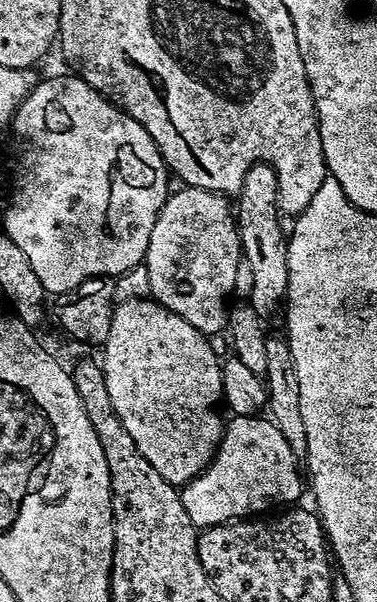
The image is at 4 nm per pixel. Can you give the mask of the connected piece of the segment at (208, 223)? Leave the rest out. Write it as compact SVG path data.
M179 187L172 192L157 215L157 223L153 223L153 235L149 235L149 247L145 264L148 269L150 296L165 306L169 311L181 315L189 327L201 331L205 335L221 334L227 328L227 312L234 280L237 276L238 263L241 260L239 248L239 230L237 217L227 206L228 198L221 193L211 193L208 189Z

